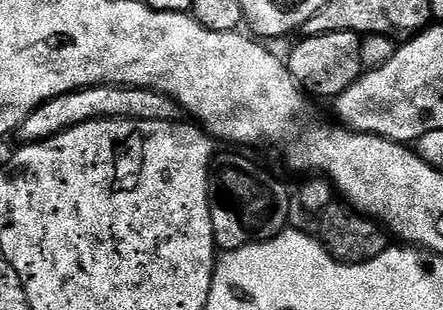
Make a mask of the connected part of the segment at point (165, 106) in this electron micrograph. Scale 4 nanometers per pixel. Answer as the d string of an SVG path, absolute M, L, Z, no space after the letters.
M103 83L97 87L83 87L80 91L71 91L65 95L54 97L43 103L37 111L30 113L26 121L22 121L18 138L21 144L40 143L43 139L54 137L71 127L89 123L95 119L137 119L138 121L170 121L177 122L182 110L166 93L158 93L145 87L113 87L111 83Z

